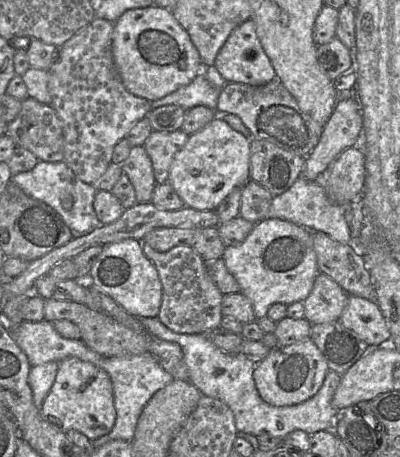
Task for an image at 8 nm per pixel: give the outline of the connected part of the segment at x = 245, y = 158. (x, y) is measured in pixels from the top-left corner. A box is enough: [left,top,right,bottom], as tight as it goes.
[169,115,250,211]

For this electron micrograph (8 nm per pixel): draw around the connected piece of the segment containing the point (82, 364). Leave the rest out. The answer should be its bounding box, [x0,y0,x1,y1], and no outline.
[40,357,116,441]

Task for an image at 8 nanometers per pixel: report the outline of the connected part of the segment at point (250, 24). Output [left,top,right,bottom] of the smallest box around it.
[214,19,276,86]

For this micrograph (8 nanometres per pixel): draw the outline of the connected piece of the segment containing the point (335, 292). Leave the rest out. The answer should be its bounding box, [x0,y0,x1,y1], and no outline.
[303,274,348,325]

